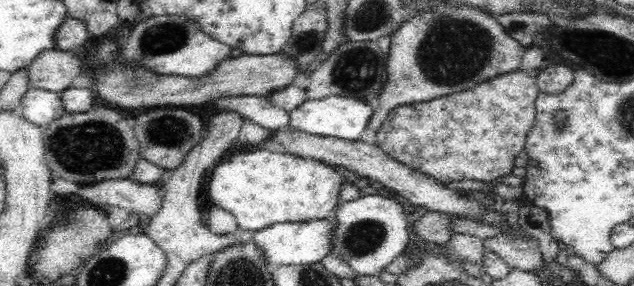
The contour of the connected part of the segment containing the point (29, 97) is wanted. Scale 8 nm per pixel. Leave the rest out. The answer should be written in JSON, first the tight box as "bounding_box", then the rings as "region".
{"bounding_box":[20,87,66,128],"region":[[[30,87],[22,96],[20,111],[27,121],[36,127],[43,128],[66,114],[61,92],[51,92],[34,87]]]}

